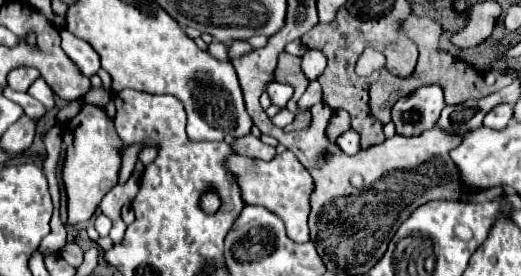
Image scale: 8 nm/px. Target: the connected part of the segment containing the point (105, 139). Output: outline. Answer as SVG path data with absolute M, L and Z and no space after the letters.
M84 104L80 114L72 118L70 122L78 122L78 124L68 124L64 126L64 132L62 132L62 140L70 140L70 146L66 148L66 156L62 164L62 182L68 196L66 228L76 228L80 222L92 218L102 198L116 184L118 170L120 170L122 142L118 140L114 132L112 120L108 120L102 108Z

